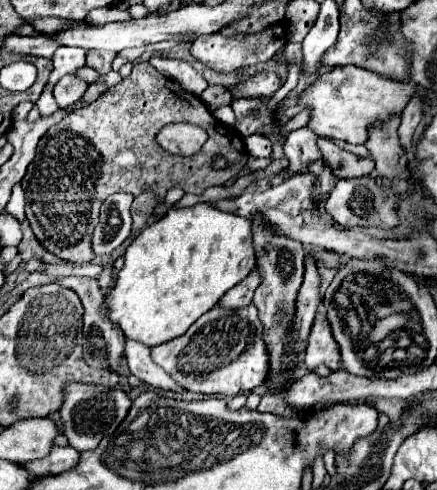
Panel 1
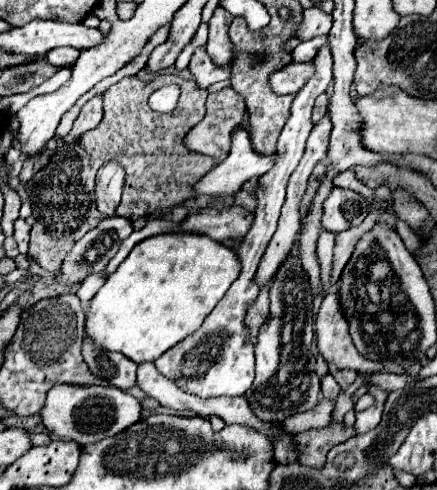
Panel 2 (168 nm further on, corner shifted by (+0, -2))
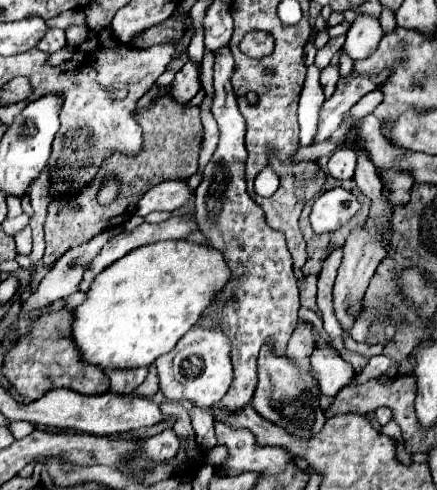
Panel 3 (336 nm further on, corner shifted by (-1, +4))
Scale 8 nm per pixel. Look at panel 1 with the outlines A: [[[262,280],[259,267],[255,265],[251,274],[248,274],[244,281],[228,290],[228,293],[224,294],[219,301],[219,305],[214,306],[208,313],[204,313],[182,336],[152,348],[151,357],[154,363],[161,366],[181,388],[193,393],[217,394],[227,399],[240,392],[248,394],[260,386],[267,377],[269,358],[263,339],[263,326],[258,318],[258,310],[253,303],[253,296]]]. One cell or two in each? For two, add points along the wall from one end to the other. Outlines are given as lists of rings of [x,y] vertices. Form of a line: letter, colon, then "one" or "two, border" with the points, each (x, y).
A: two, border (252, 303), (239, 308), (225, 308), (219, 305)

